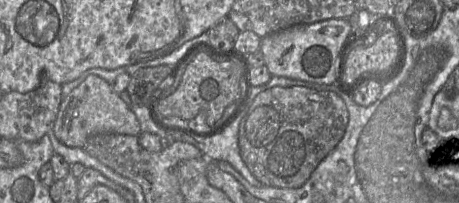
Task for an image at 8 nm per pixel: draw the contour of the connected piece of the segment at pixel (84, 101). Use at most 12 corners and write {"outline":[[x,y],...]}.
{"outline":[[98,75],[62,99],[53,132],[83,149],[92,135],[138,136],[134,112]]}

